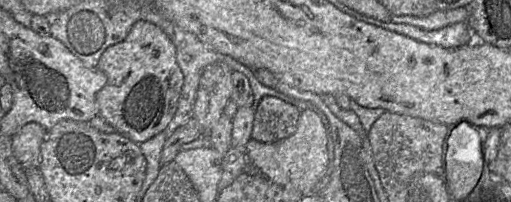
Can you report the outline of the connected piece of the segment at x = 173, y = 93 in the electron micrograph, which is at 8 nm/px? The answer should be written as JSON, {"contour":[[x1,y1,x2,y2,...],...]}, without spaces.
{"contour":[[139,20,135,22,125,40,123,40,121,43,107,48,104,51,98,62,98,69,103,72,107,77,107,84,96,95,96,100,99,108,99,116,110,126,112,126,116,132,122,134,123,136,127,137,128,139,137,144,141,144,158,135,159,133,167,130,169,123,172,121,176,113,184,79,183,74,177,63,176,48,169,36,164,31,148,21]]}

